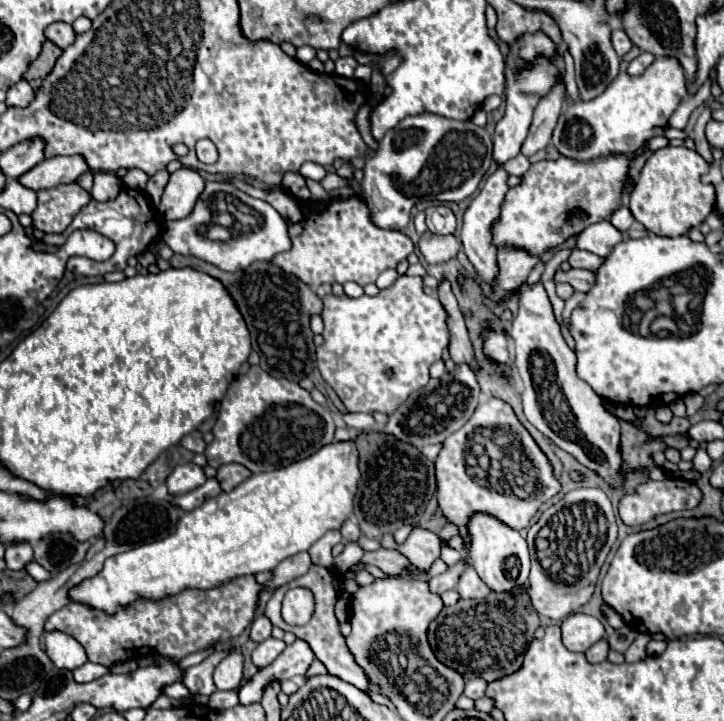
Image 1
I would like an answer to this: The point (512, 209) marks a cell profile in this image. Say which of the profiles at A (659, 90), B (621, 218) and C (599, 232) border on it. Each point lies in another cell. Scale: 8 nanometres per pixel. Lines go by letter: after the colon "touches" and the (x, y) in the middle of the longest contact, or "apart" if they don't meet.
A: touches (603, 155)
B: touches (617, 209)
C: touches (591, 224)

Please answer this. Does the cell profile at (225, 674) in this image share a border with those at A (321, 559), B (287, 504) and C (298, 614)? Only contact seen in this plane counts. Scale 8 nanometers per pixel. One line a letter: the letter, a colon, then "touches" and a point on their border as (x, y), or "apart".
A: apart
B: apart
C: apart

